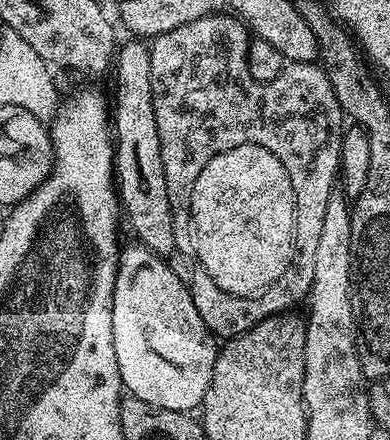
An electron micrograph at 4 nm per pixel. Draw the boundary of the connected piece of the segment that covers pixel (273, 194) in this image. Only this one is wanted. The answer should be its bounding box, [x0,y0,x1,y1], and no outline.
[187,142,295,298]

